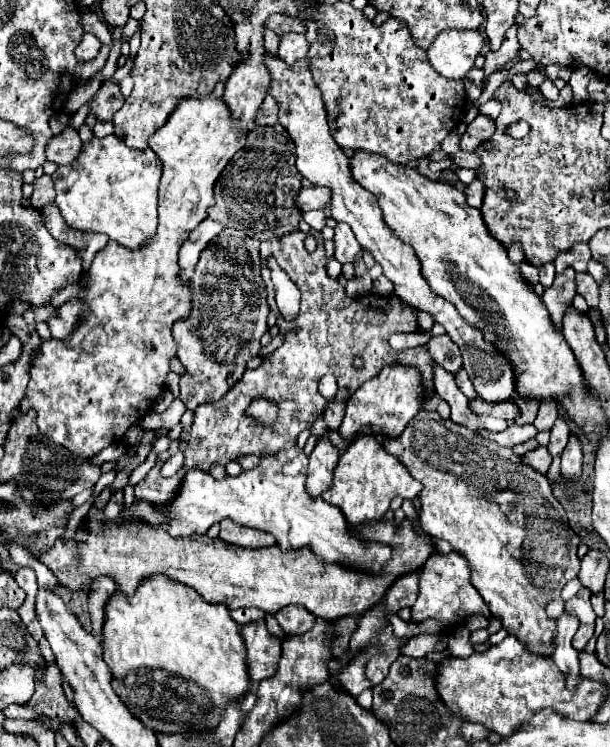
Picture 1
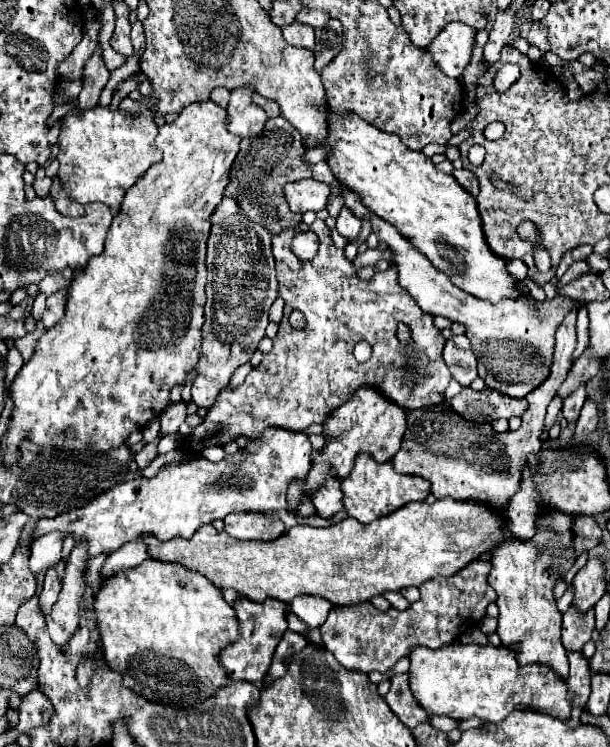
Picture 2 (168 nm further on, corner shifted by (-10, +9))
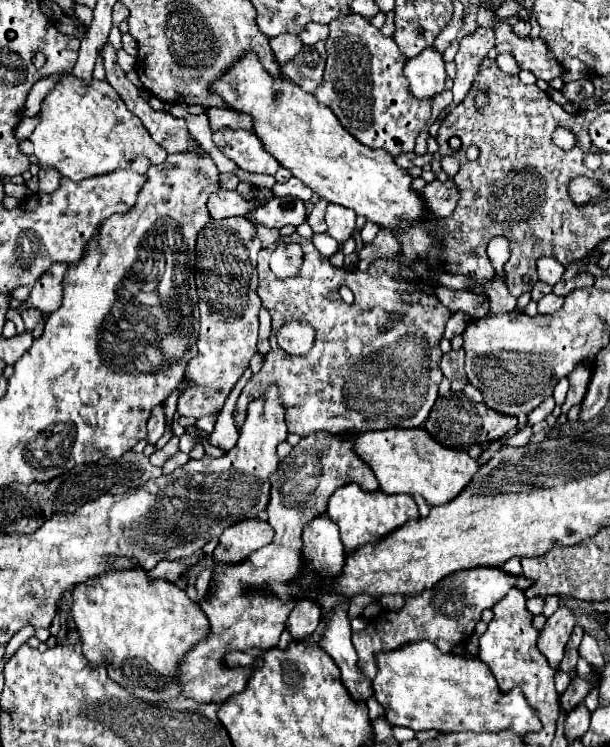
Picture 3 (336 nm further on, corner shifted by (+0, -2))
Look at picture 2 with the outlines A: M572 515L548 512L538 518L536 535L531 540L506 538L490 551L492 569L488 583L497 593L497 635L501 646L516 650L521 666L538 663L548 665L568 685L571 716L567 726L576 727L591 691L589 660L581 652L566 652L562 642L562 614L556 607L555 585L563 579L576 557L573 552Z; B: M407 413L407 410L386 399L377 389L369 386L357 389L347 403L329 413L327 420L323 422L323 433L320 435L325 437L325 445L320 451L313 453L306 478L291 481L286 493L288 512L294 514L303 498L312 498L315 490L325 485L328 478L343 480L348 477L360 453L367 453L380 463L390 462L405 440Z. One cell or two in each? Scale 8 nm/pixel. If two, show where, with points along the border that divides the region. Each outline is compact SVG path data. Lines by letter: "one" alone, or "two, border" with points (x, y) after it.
A: two, border (568, 652), (569, 668), (567, 670), (566, 682)
B: one

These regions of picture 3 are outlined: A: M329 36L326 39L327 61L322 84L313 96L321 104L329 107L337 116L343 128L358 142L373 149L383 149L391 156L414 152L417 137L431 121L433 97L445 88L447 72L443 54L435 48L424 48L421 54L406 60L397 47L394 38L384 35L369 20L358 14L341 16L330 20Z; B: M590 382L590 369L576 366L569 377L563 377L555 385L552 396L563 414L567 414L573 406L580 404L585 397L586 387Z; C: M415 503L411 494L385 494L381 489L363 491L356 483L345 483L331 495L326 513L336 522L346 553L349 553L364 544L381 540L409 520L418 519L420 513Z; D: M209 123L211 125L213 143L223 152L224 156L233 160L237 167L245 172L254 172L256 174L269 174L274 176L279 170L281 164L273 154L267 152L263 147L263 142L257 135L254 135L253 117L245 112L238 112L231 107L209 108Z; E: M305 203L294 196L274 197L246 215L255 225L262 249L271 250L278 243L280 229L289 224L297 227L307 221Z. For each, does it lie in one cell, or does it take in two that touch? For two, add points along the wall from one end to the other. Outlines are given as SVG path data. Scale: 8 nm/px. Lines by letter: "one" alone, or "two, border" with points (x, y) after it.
A: two, border (406, 60), (403, 73), (408, 81), (410, 92), (419, 98), (432, 97)
B: two, border (569, 377), (566, 398), (562, 405)
C: one
D: two, border (252, 130), (223, 126), (212, 131)
E: two, border (252, 213), (252, 218), (256, 222), (262, 223), (266, 227), (279, 229)

